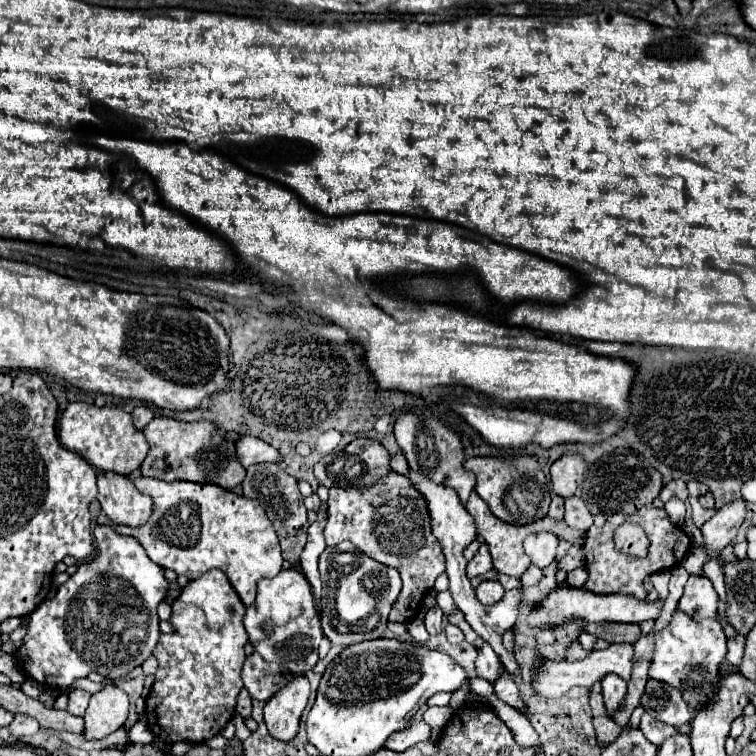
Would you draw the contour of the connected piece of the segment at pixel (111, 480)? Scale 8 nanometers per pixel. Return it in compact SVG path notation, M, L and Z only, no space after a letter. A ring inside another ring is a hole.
M116 472L98 474L98 500L114 524L144 526L152 514L152 498L138 492L128 476Z

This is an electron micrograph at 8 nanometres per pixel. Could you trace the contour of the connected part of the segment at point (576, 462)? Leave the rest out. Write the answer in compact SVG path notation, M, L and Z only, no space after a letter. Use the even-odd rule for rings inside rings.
M564 454L550 468L552 490L562 498L574 496L574 492L584 480L584 470L586 470L586 462L580 456Z

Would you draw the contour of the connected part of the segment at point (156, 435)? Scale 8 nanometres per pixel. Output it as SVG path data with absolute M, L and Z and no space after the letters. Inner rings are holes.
M156 416L146 428L144 436L150 444L148 456L140 466L142 476L152 476L166 482L176 480L188 480L188 482L206 482L206 484L218 484L226 490L232 490L244 480L246 470L236 460L234 442L228 442L214 424L200 420L194 424L178 422L172 418Z

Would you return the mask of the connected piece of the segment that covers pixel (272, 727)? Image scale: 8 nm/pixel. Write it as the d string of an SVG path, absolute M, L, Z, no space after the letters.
M294 676L292 682L288 682L266 702L264 722L270 736L288 742L298 734L298 722L308 702L308 694L310 682L306 682L306 676Z

